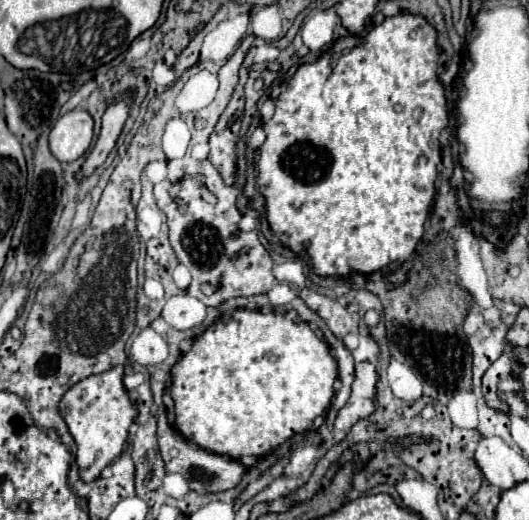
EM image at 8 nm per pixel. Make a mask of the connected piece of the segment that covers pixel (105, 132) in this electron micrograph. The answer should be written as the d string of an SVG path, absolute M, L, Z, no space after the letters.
M118 99L114 105L110 105L106 109L106 113L102 117L100 139L96 139L96 145L90 151L90 155L86 157L86 161L82 163L80 171L76 173L76 179L84 179L84 177L92 175L106 161L108 153L114 149L116 139L124 127L128 111L130 111L130 99Z

